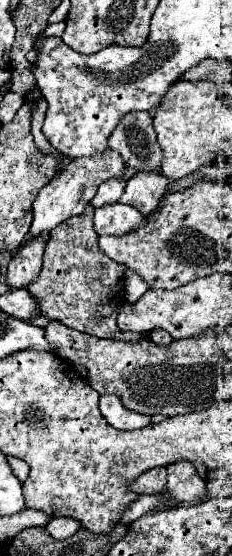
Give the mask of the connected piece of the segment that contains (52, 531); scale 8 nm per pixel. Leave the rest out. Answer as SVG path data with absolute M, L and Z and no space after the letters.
M55 517L47 523L49 535L53 535L53 539L67 539L67 537L75 535L79 527L81 527L81 523L75 519L69 519L69 517Z

